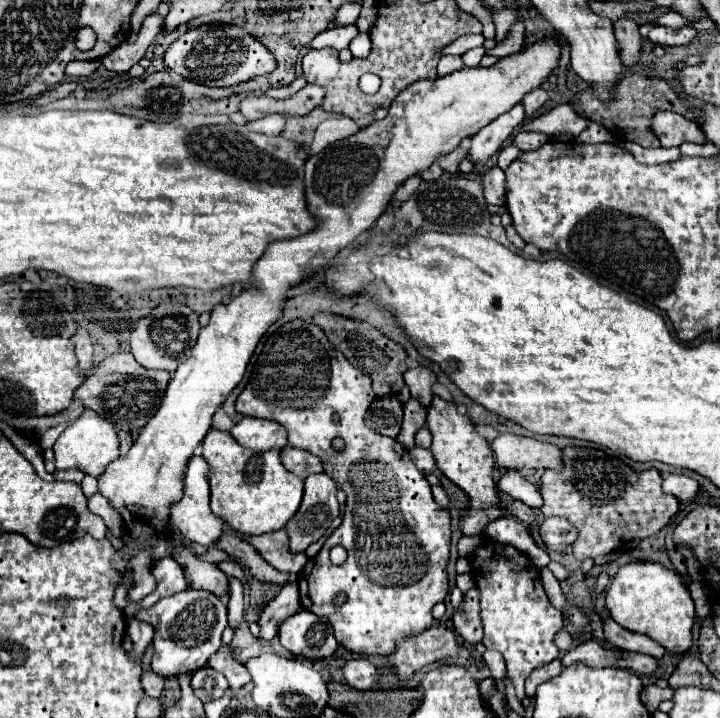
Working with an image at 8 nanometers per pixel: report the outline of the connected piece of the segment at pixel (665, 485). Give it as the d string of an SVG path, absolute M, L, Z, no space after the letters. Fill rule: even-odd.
M670 474L662 482L662 490L676 496L680 502L690 502L698 494L698 488L698 482L686 474Z

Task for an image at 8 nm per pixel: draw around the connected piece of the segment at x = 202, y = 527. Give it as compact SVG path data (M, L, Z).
M192 456L186 464L184 470L184 496L182 500L174 502L170 506L170 522L176 530L180 530L180 534L190 540L190 542L198 542L204 546L214 544L220 534L224 532L224 522L212 514L210 510L210 482L208 482L208 462L202 456Z

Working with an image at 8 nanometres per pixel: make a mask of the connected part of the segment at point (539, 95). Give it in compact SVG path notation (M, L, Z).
M542 86L540 88L534 88L534 92L528 92L524 96L524 100L522 100L524 110L526 110L526 118L532 118L546 100L548 100L548 92Z

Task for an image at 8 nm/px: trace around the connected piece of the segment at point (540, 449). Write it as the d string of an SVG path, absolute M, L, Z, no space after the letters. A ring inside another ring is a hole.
M500 434L492 440L496 464L500 472L530 470L530 468L556 468L560 470L562 452L554 444L538 442L518 434Z

